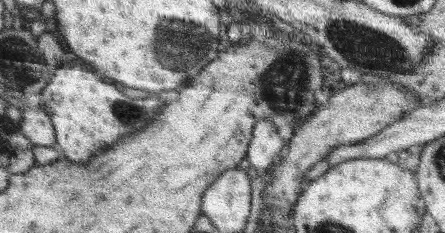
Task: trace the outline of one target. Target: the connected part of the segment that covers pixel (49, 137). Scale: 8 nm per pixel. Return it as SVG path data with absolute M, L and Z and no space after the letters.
M24 103L20 107L23 112L20 129L36 144L43 146L57 146L56 125L52 116L42 106L27 107Z

